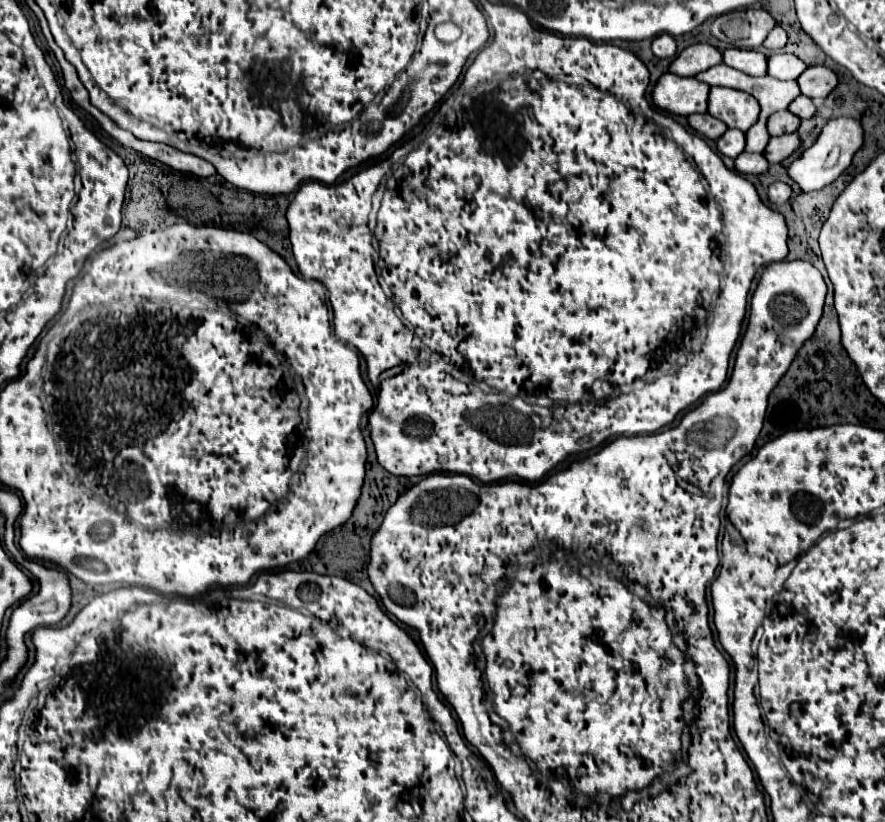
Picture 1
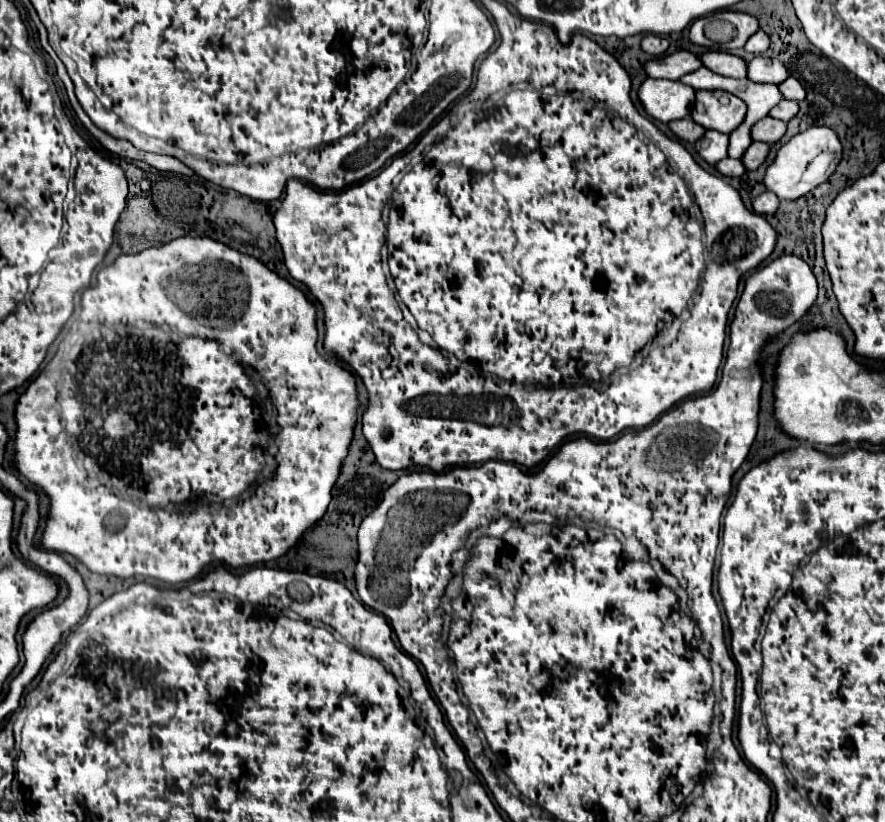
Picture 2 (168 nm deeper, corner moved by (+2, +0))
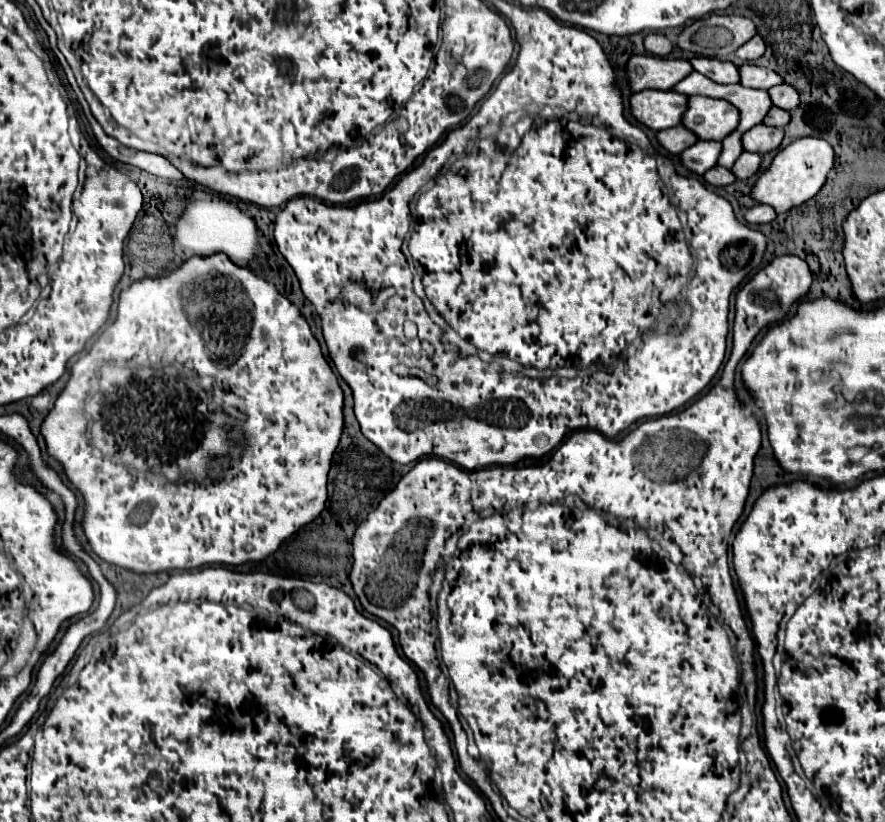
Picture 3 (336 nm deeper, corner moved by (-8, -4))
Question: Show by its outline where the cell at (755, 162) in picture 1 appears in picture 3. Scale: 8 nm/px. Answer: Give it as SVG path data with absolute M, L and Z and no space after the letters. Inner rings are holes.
M714 166L712 170L708 170L704 174L704 180L712 186L728 186L732 182L736 182L736 176L730 168L724 168L724 166Z

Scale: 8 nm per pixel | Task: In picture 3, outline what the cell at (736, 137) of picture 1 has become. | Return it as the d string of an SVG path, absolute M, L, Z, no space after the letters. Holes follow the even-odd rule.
M698 140L694 146L690 146L688 150L684 150L682 162L696 174L704 174L706 170L714 168L718 164L722 152L722 142L714 142L714 140Z

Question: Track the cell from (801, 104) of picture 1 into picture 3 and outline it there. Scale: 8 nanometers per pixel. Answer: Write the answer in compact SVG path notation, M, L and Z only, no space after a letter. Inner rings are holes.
M772 106L772 110L764 118L764 124L778 126L778 128L784 128L788 122L790 122L790 112L788 110L782 110L778 106Z

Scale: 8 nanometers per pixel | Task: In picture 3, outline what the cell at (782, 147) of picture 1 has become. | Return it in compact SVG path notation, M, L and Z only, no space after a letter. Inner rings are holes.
M744 152L744 154L738 158L738 162L734 164L732 172L736 174L736 178L746 180L746 178L750 178L750 176L754 176L754 174L758 172L760 164L762 164L762 154L756 154L756 152Z

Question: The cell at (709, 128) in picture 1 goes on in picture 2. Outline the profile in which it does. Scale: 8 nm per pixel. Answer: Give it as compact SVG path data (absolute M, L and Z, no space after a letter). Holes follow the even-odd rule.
M690 118L674 120L674 122L670 122L668 126L670 126L670 130L672 130L678 138L682 138L682 140L686 140L686 142L692 142L692 144L694 144L698 138L702 138L702 134L706 132L702 126L694 124Z

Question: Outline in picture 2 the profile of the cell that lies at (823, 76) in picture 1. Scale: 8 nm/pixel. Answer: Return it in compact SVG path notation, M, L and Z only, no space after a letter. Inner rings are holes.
M786 78L784 82L780 82L778 84L778 88L780 88L780 94L782 94L782 98L786 98L786 100L794 100L794 102L802 102L804 100L804 96L806 96L806 90L800 86L800 82L796 80L796 78Z

